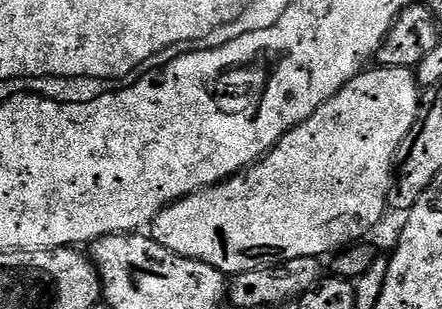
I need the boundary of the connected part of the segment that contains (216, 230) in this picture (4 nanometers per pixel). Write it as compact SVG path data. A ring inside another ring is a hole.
M367 67L359 76L349 80L333 98L324 102L312 118L284 134L278 145L258 163L212 188L203 188L175 204L169 204L149 225L149 235L172 254L189 260L202 260L230 278L248 270L305 256L326 258L326 255L329 257L359 243L369 237L366 235L388 212L398 147L406 141L419 118L423 107L421 94L417 75L411 69Z

